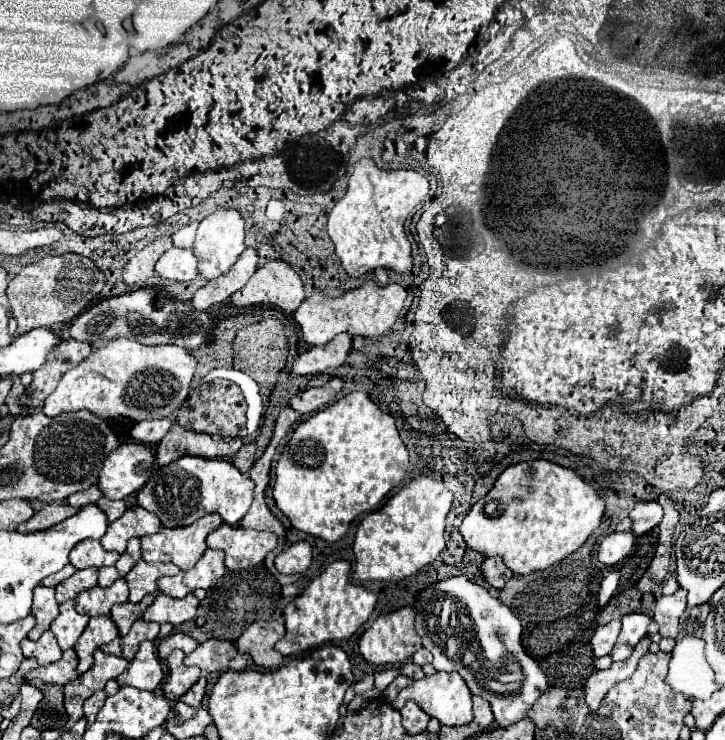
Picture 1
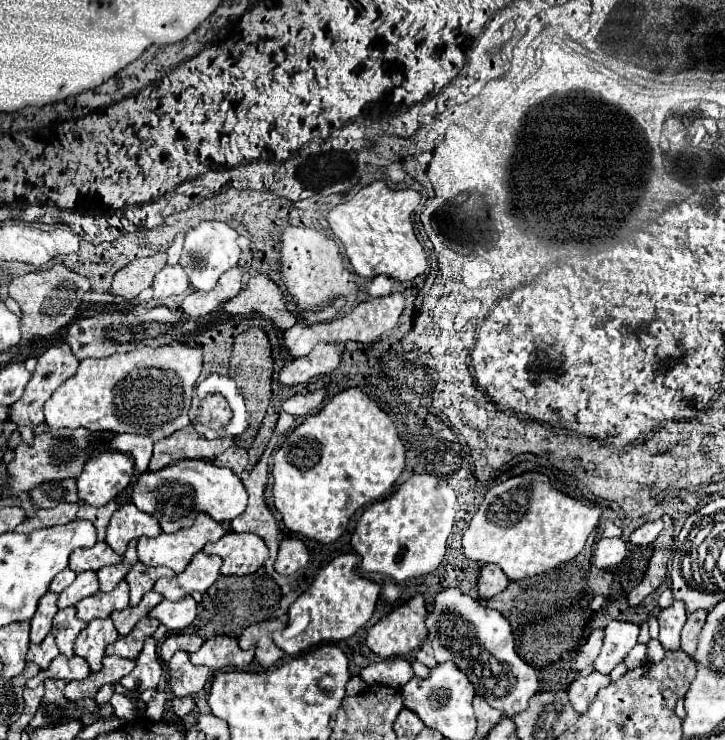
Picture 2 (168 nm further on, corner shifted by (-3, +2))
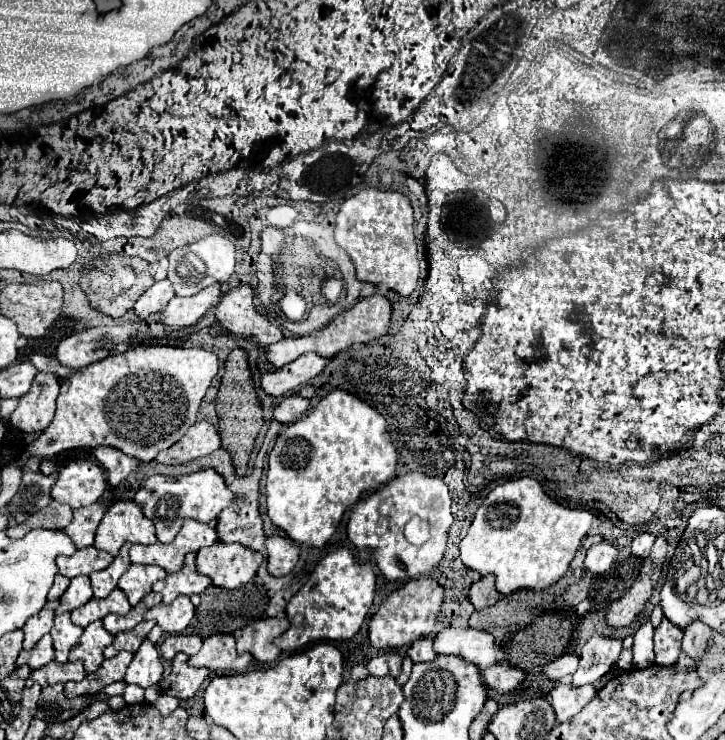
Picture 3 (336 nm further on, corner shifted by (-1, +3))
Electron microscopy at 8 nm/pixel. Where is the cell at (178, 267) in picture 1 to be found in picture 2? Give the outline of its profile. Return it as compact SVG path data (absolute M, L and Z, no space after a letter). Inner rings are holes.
M165 265L153 279L153 299L165 299L171 295L181 295L189 289L187 273L181 265Z

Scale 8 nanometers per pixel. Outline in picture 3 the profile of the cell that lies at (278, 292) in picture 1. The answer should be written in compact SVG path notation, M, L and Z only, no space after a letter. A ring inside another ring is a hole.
M241 284L231 292L223 294L215 310L217 320L229 332L255 338L263 346L281 340L283 330L277 324L271 324L263 314L255 310L253 298L255 298L255 290L249 284Z

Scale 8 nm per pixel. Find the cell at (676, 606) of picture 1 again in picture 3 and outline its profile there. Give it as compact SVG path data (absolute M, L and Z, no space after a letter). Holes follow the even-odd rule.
M663 618L661 626L655 628L655 656L657 656L655 662L661 666L675 664L681 652L681 640L683 640L683 630L671 624L667 618Z

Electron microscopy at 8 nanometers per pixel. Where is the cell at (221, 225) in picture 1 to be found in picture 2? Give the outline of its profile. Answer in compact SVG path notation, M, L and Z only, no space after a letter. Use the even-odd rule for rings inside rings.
M203 221L197 227L189 229L185 233L185 243L181 251L181 267L189 275L189 283L195 291L209 291L217 285L217 279L227 271L233 269L239 261L239 235L235 229L231 229L227 223L219 221Z

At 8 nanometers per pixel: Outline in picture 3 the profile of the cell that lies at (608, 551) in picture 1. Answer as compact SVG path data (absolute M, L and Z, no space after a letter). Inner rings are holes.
M603 540L603 542L599 542L587 550L585 568L593 574L603 574L613 566L615 558L617 558L617 548L611 542Z

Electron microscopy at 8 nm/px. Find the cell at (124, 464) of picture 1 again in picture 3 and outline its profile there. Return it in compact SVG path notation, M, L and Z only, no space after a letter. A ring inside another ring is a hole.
M73 460L61 468L51 496L71 508L95 504L107 490L107 472L91 460Z

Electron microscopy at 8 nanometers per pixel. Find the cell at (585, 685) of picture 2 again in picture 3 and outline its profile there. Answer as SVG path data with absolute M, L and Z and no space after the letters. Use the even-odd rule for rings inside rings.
M557 684L549 694L549 700L557 714L557 722L571 720L581 708L585 708L593 700L595 694L597 694L597 690L593 684L585 684L585 686L577 686L577 688Z

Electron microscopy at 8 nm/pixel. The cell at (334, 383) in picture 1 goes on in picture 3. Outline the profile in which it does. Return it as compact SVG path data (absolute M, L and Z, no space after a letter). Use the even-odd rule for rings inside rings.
M293 394L293 396L287 396L275 408L275 420L283 422L283 424L291 424L293 420L301 418L303 414L307 414L307 410L309 410L309 400L299 396L299 394Z

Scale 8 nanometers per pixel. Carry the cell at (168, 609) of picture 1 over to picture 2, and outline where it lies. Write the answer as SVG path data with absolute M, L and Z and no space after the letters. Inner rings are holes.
M191 595L179 599L179 601L167 601L163 599L155 609L149 613L151 617L159 619L169 631L181 631L189 627L197 615L197 603Z

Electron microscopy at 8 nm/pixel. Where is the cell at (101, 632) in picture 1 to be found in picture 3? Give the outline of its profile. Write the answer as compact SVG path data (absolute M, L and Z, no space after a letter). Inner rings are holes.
M93 622L83 630L81 640L71 649L68 660L85 662L85 672L95 672L103 662L103 648L113 642L113 636L103 628L103 622Z

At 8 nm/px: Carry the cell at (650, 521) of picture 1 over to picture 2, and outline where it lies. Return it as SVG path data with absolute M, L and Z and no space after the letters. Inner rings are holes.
M661 519L655 521L655 523L645 523L637 531L633 531L629 541L633 545L651 545L657 539L657 535L661 533L661 529L663 529L663 521Z

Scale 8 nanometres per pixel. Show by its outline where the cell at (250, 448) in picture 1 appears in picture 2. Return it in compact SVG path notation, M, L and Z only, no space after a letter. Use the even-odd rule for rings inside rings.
M233 445L231 449L223 451L221 455L213 457L213 459L209 459L209 461L215 463L217 467L227 467L227 469L231 469L233 473L241 475L241 473L245 471L245 467L247 467L247 451L241 449L241 447L237 447L237 445Z

